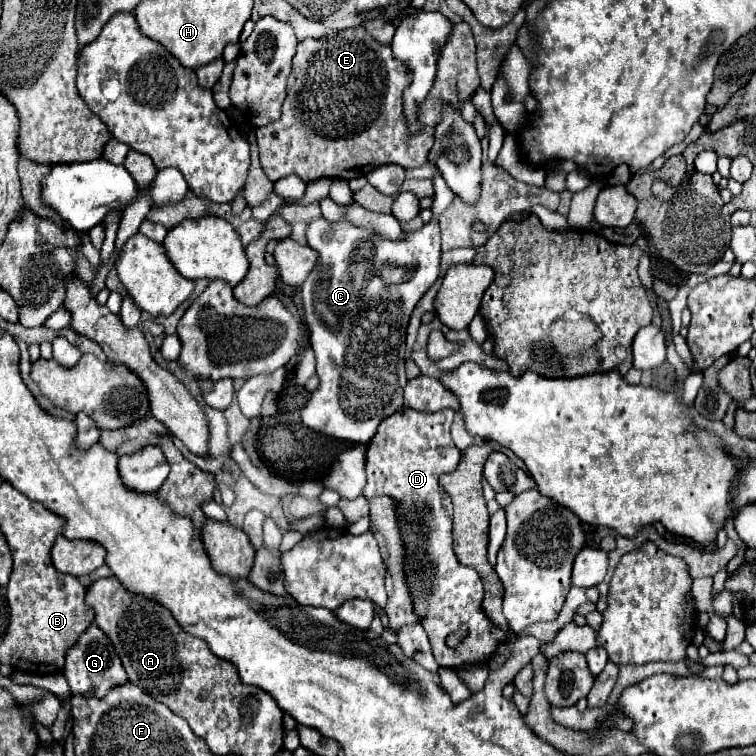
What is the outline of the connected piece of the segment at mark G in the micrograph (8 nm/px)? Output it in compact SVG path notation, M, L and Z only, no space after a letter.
M92 624L78 638L78 644L68 650L64 676L68 680L68 686L70 686L72 694L80 694L84 698L90 698L90 696L104 698L112 688L118 688L118 686L124 686L126 682L130 682L112 642L108 640L108 636L96 624Z

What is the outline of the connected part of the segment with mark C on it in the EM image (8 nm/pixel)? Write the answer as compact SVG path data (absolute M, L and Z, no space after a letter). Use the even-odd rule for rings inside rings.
M440 174L434 178L434 204L432 204L432 212L436 214L436 222L428 222L422 230L418 232L406 232L406 238L396 242L396 240L384 240L384 238L374 238L372 232L368 230L362 230L362 228L356 228L352 226L348 220L338 220L338 222L328 222L326 218L318 218L314 220L312 224L308 224L308 232L306 232L306 238L308 238L308 246L314 248L320 258L318 258L318 264L316 268L312 270L312 274L306 278L304 286L302 286L302 300L304 300L304 316L306 316L306 324L310 328L310 344L312 344L312 350L316 354L316 374L320 376L320 386L318 390L312 394L312 398L308 400L308 404L302 408L302 422L312 428L312 430L318 430L322 434L328 434L328 436L334 436L334 438L340 438L340 440L350 440L350 442L370 442L372 436L376 434L376 428L380 426L380 422L388 416L392 416L394 412L402 410L402 392L404 392L404 384L408 382L406 380L406 374L404 374L404 340L406 340L406 326L408 326L408 318L414 310L414 306L418 304L418 300L424 296L424 292L436 282L438 278L438 272L440 272L440 228L438 228L438 214L442 210L446 210L446 206L450 206L454 200L454 192L446 186L446 182ZM384 266L390 266L394 270L400 270L400 278L396 278L394 282L388 282L384 276L382 276L382 268Z

